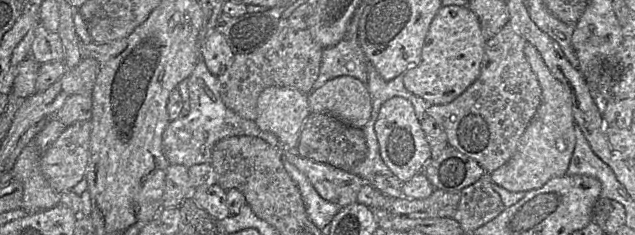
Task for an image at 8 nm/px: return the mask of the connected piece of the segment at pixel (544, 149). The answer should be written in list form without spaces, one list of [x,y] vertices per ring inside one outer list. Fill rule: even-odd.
[[[526,42],[524,52],[540,84],[541,103],[520,137],[513,156],[489,174],[492,182],[512,192],[537,189],[551,178],[565,175],[576,142],[572,99],[568,88],[552,75],[536,47]]]

